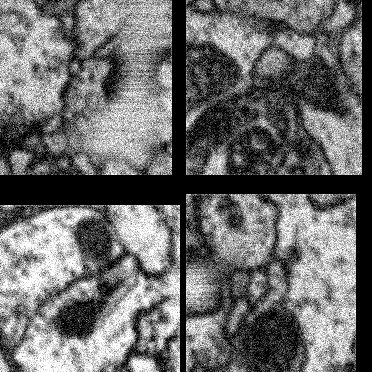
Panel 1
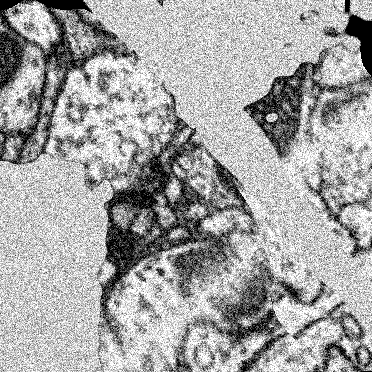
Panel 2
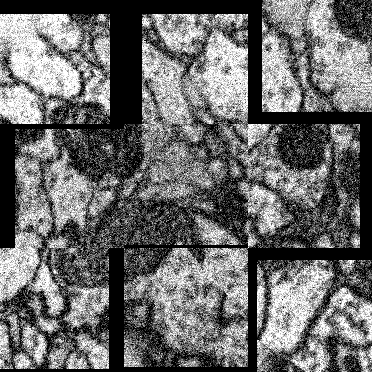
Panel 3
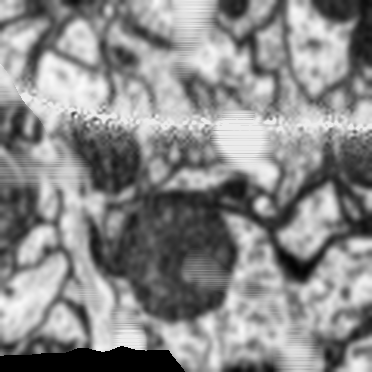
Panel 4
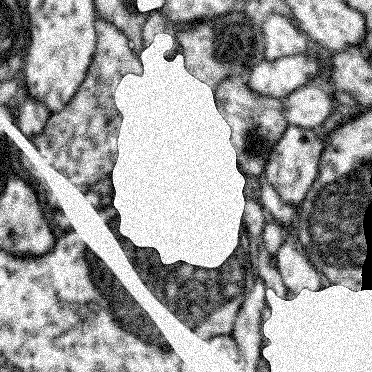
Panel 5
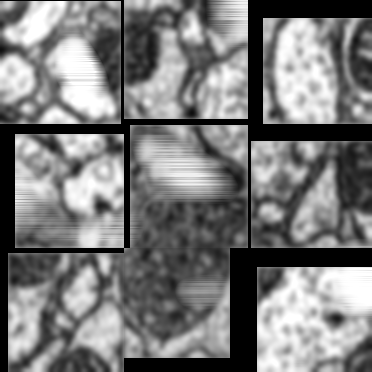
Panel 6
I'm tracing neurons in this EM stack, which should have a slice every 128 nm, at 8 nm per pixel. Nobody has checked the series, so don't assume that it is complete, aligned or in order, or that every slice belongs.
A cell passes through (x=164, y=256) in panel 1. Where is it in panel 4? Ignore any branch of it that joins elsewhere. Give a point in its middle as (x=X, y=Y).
(x=21, y=306)

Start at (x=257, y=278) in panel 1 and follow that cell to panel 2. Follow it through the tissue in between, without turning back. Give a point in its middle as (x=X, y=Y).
(x=14, y=145)

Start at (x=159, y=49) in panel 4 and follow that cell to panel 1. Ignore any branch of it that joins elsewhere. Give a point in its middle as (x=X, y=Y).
(x=100, y=14)

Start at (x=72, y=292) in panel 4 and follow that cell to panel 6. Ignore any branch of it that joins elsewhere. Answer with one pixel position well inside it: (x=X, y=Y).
(x=103, y=258)

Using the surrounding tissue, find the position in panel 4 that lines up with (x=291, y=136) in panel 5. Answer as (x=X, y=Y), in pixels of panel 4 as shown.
(x=70, y=151)

